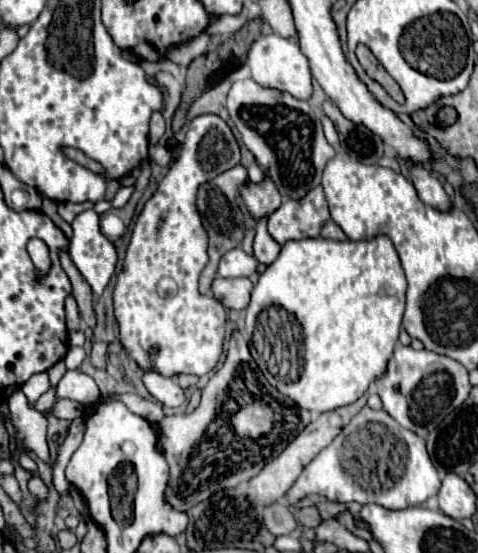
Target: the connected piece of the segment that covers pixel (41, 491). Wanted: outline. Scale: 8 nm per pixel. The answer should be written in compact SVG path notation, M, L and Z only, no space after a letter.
M33 475L31 479L29 479L29 493L33 495L33 497L37 497L37 499L45 499L47 497L47 487L43 485L43 481L39 479L39 475Z

